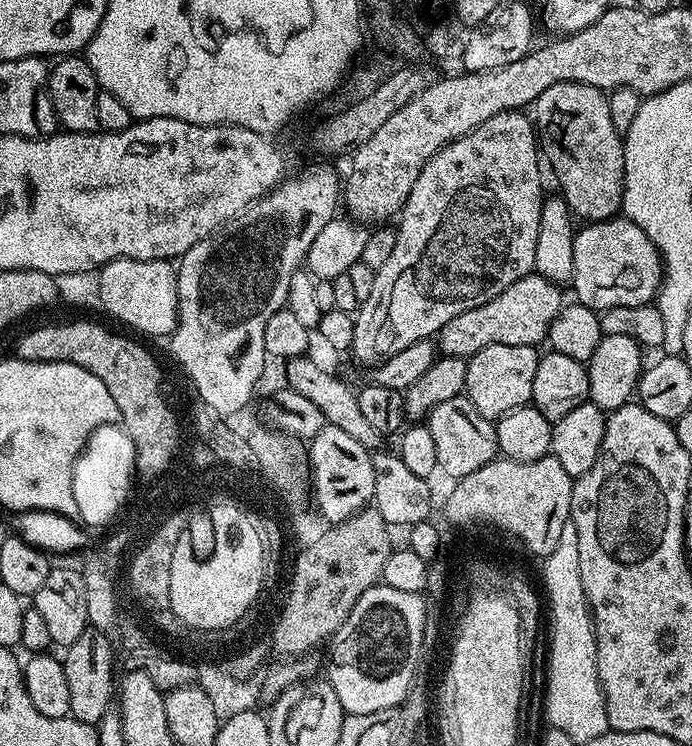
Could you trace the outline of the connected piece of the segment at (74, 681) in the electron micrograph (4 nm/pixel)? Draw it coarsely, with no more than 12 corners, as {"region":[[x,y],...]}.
{"region":[[91,626],[63,653],[71,719],[113,707],[113,637]]}

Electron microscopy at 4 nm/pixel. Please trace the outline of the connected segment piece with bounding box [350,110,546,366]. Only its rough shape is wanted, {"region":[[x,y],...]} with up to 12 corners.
{"region":[[531,119],[418,174],[354,313],[375,366],[534,269]]}

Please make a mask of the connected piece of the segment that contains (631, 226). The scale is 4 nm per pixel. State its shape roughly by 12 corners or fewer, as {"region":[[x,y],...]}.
{"region":[[617,214],[576,228],[575,303],[651,305],[664,261]]}

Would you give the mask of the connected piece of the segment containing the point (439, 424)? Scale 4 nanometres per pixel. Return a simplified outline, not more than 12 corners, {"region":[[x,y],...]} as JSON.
{"region":[[461,394],[426,417],[441,473],[497,459],[495,423]]}

